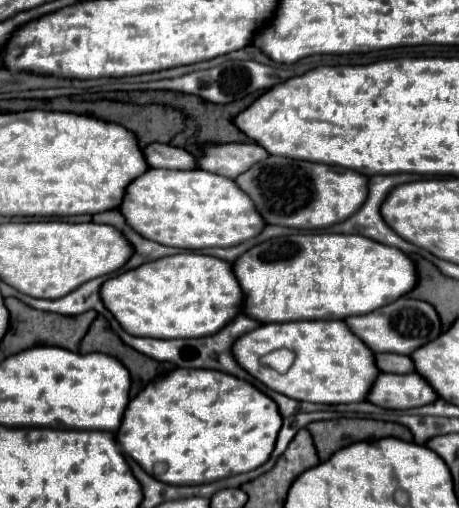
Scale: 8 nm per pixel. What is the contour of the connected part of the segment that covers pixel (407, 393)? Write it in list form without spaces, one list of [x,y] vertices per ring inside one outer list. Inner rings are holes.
[[[379,374],[367,400],[389,410],[409,410],[437,400],[437,392],[417,374]]]

